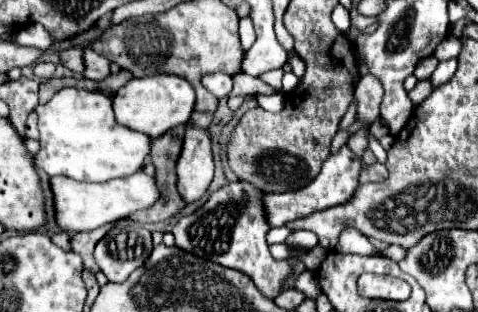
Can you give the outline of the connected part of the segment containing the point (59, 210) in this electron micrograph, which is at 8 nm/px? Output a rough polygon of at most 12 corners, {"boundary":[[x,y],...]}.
{"boundary":[[145,172],[49,178],[57,226],[89,232],[159,198]]}

